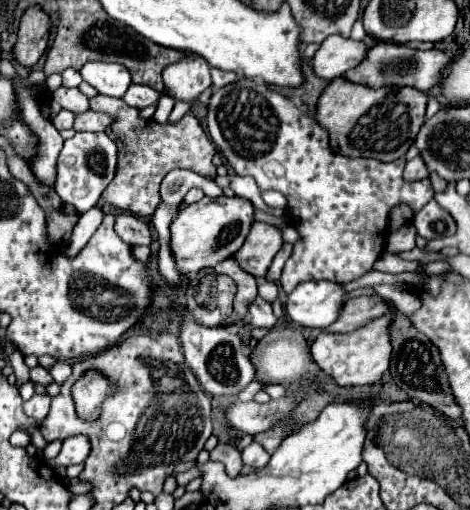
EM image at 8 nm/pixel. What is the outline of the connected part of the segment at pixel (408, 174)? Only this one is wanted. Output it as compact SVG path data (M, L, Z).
M420 154L406 164L404 178L406 180L422 180L422 178L428 178L428 168L426 168L426 164L424 164L424 160L422 160Z

